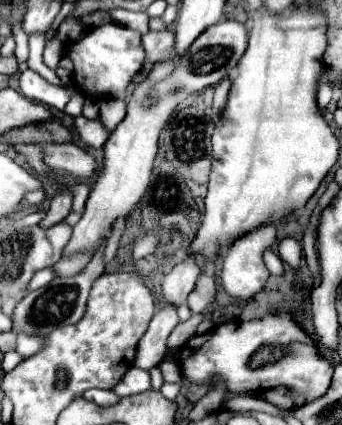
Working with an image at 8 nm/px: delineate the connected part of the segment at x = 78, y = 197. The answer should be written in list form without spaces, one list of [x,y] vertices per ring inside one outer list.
[[[74,183],[72,187],[70,187],[70,191],[72,191],[72,195],[74,195],[74,207],[72,207],[72,211],[82,211],[84,209],[84,203],[86,203],[86,199],[88,199],[88,193],[90,193],[90,185],[86,185],[86,183]]]

